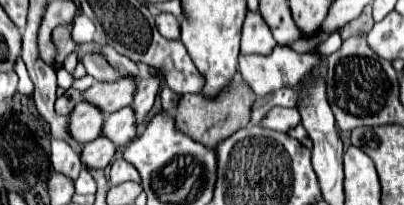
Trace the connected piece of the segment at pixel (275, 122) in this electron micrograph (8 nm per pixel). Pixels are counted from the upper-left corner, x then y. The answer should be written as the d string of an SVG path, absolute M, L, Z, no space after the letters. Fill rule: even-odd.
M276 107L276 109L270 109L266 115L264 115L264 121L260 123L262 127L268 127L268 129L274 129L274 131L288 131L292 127L296 127L300 123L300 115L298 115L298 109L286 109L286 107Z

